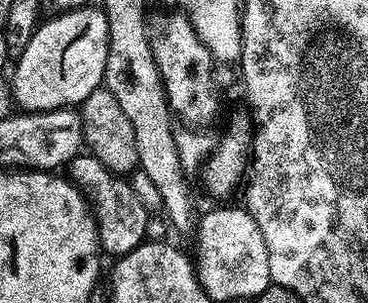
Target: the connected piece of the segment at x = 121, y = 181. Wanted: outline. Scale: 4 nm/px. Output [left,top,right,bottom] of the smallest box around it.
[69,153,148,257]

